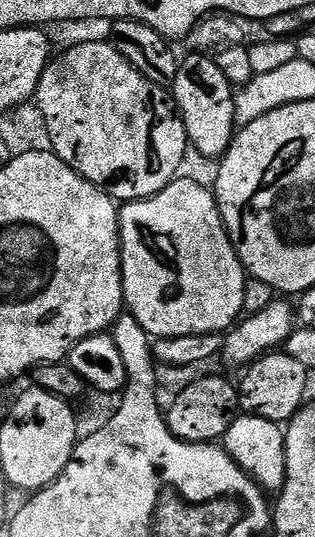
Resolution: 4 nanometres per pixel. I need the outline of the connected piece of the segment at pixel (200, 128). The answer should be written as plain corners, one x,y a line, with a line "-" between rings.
189,54
185,61
176,65
171,76
171,99
181,117
185,133
192,151
201,156
220,158
229,149
229,143
235,135
235,99
234,85
219,70
216,59
209,54

